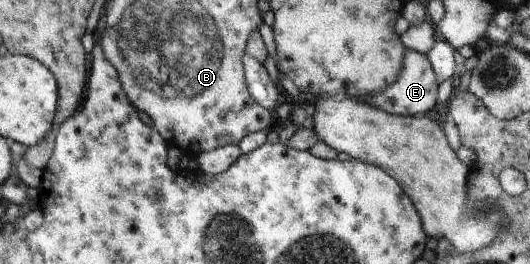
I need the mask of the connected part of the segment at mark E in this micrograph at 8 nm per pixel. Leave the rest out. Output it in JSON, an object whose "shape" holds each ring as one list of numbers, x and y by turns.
{"shape":[[407,49,399,79,393,85,385,88,381,93,374,95,368,104,392,114,421,116,434,108,438,86,439,82,435,77,427,55]]}

